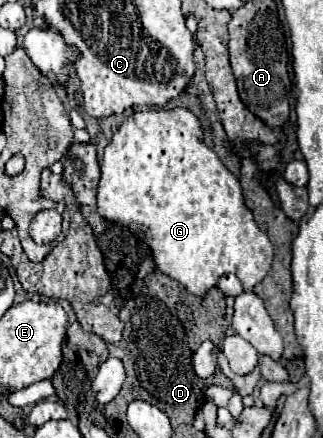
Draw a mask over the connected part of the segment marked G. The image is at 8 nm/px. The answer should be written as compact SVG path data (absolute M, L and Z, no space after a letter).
M185 108L133 112L113 134L111 144L103 150L101 180L97 188L97 214L109 222L127 226L153 250L159 270L177 280L197 298L207 296L219 284L223 274L237 274L245 292L261 282L273 262L273 244L253 222L241 194L239 180L221 164L211 148L199 142L199 120Z

